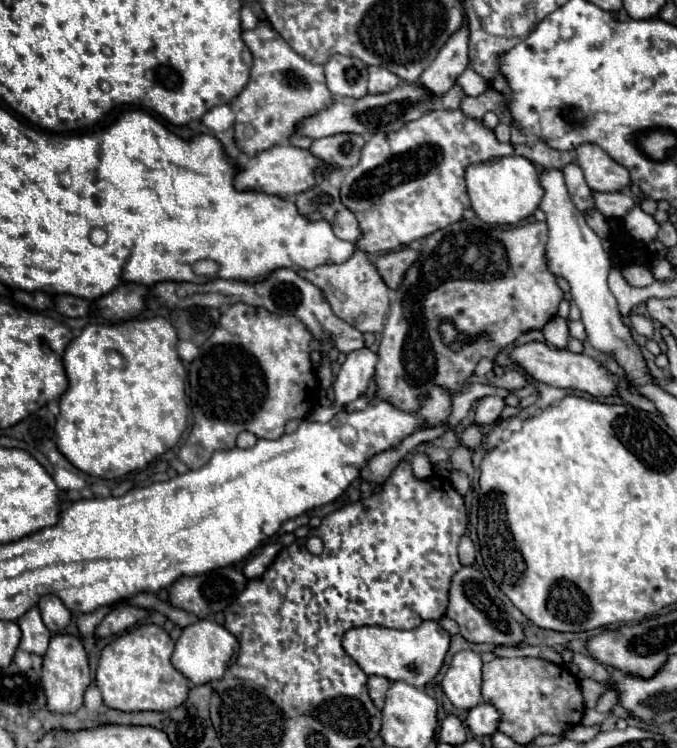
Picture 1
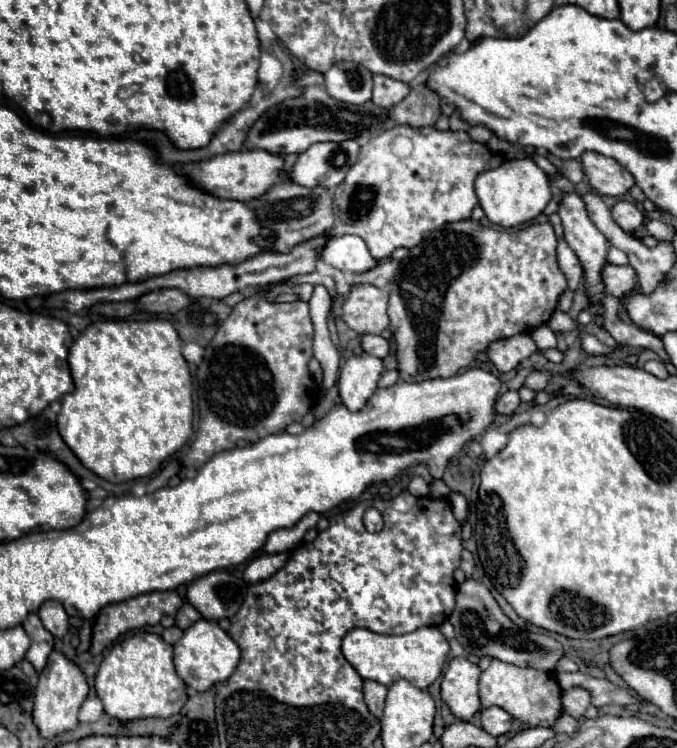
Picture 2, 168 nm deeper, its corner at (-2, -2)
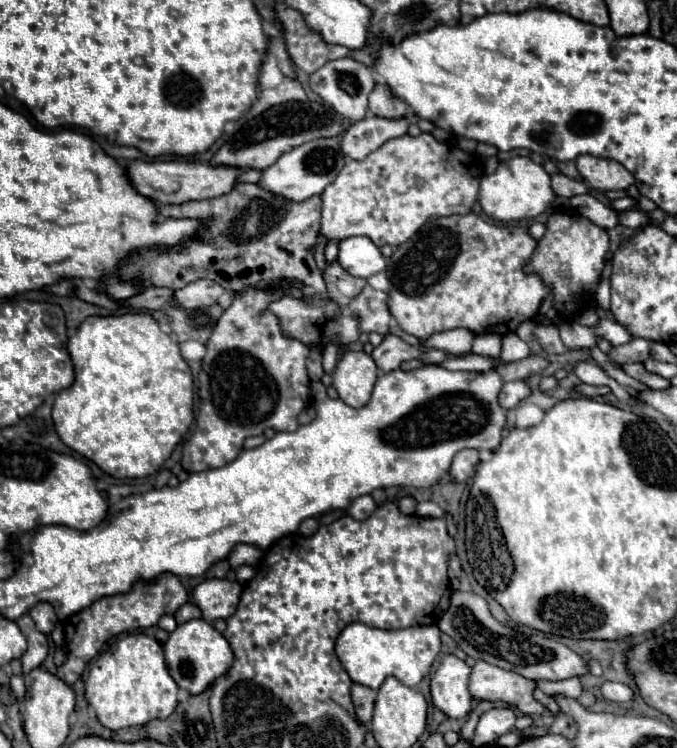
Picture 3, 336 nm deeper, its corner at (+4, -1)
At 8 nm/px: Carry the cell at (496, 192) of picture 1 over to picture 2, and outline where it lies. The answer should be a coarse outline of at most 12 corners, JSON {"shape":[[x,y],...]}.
{"shape":[[531,158],[475,178],[493,224],[513,228],[551,200],[547,174]]}

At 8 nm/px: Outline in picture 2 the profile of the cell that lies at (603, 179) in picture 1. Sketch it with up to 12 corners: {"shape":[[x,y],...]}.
{"shape":[[587,152],[581,164],[601,196],[623,196],[631,172],[603,154]]}

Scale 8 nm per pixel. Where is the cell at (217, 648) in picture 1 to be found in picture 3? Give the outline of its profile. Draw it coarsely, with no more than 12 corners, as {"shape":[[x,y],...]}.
{"shape":[[203,619],[169,635],[165,663],[179,689],[203,693],[233,663]]}

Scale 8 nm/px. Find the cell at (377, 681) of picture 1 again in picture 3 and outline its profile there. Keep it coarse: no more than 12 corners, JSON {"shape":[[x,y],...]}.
{"shape":[[365,685],[351,687],[357,719],[369,723],[375,691]]}

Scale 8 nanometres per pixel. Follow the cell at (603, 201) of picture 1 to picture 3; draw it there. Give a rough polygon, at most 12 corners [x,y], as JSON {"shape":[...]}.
{"shape":[[633,207],[619,213],[619,223],[639,229],[651,221],[649,213]]}

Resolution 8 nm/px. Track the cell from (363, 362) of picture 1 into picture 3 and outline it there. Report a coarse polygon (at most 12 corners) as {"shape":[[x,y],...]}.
{"shape":[[347,351],[333,373],[339,399],[369,403],[377,365]]}

